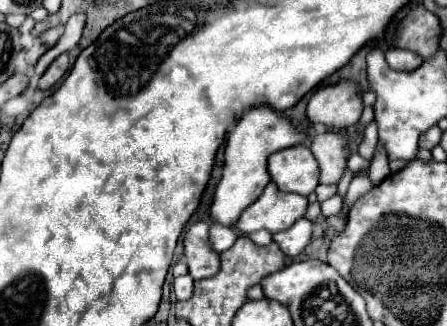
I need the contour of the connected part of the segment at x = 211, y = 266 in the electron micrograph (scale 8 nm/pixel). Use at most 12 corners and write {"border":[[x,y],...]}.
{"border":[[193,223],[183,239],[189,275],[217,273],[219,257],[207,243],[207,223]]}

